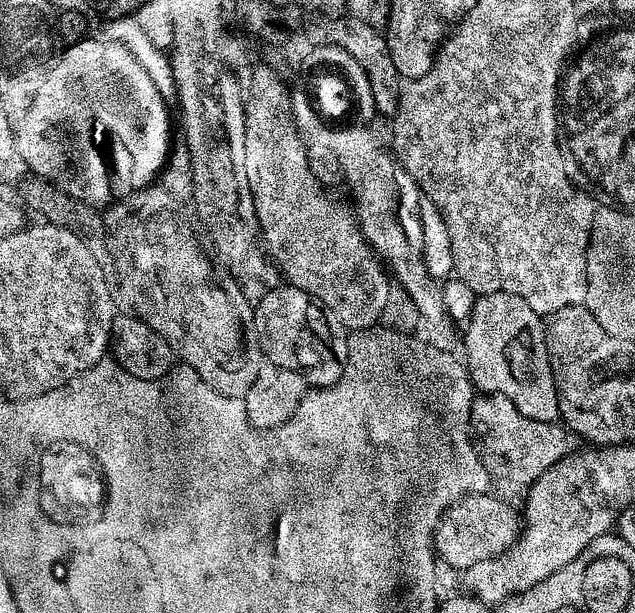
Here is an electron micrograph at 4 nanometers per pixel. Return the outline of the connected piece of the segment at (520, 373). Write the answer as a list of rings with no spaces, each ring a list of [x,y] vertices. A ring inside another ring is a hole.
[[[506,292],[494,296],[482,296],[476,301],[473,317],[469,320],[469,329],[465,332],[465,356],[469,359],[467,371],[474,389],[478,393],[507,398],[527,418],[540,424],[556,425],[561,420],[561,407],[557,401],[557,388],[553,385],[553,372],[548,366],[537,365],[533,355],[545,351],[545,324],[527,302],[515,298]]]

